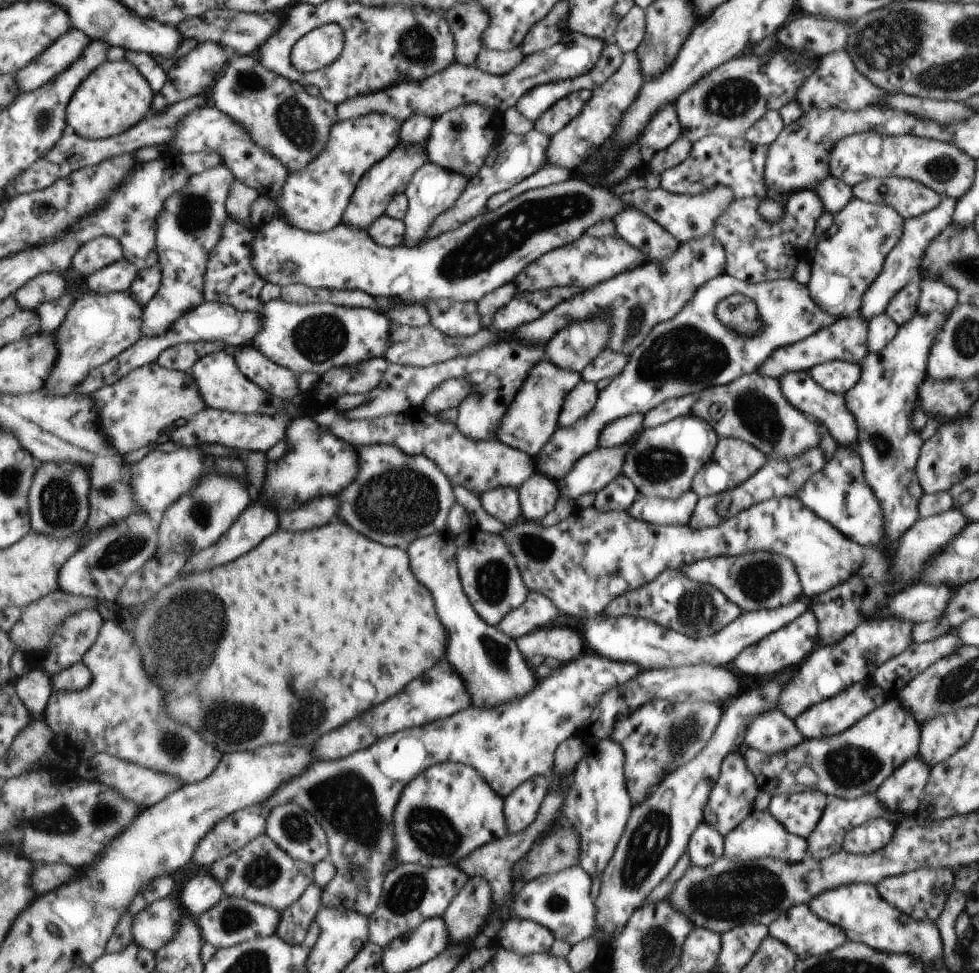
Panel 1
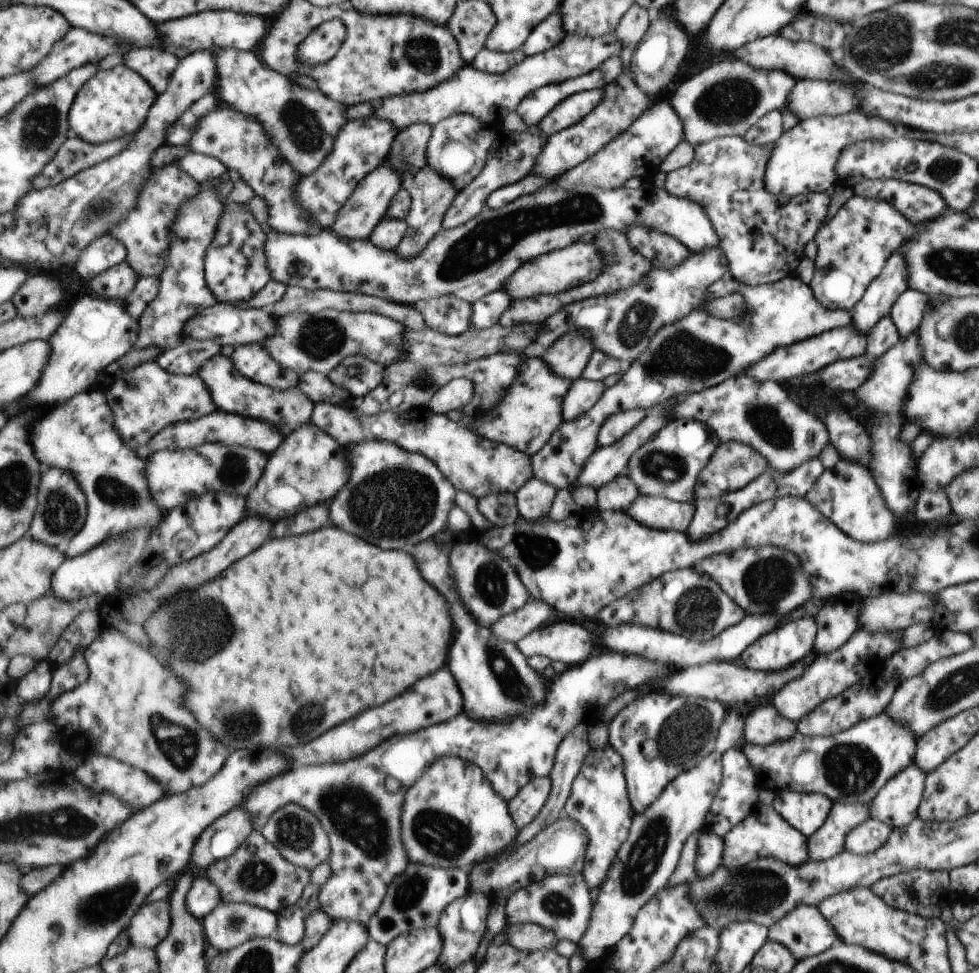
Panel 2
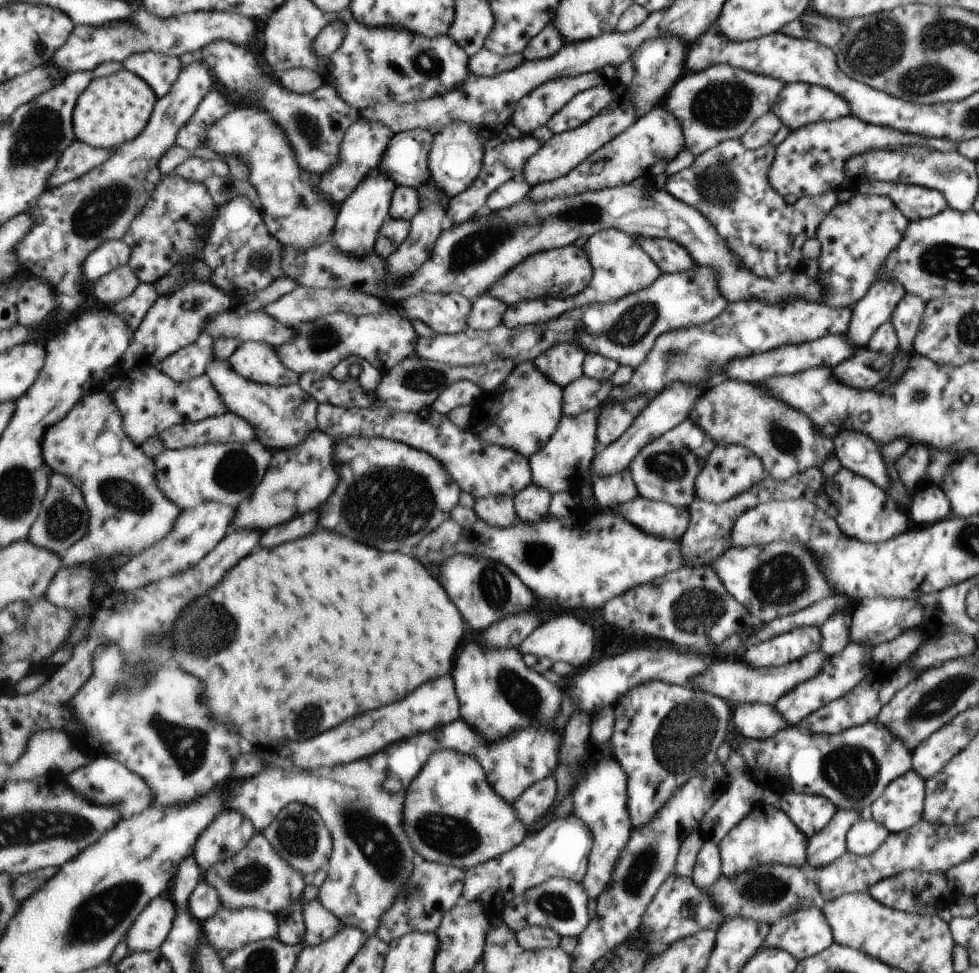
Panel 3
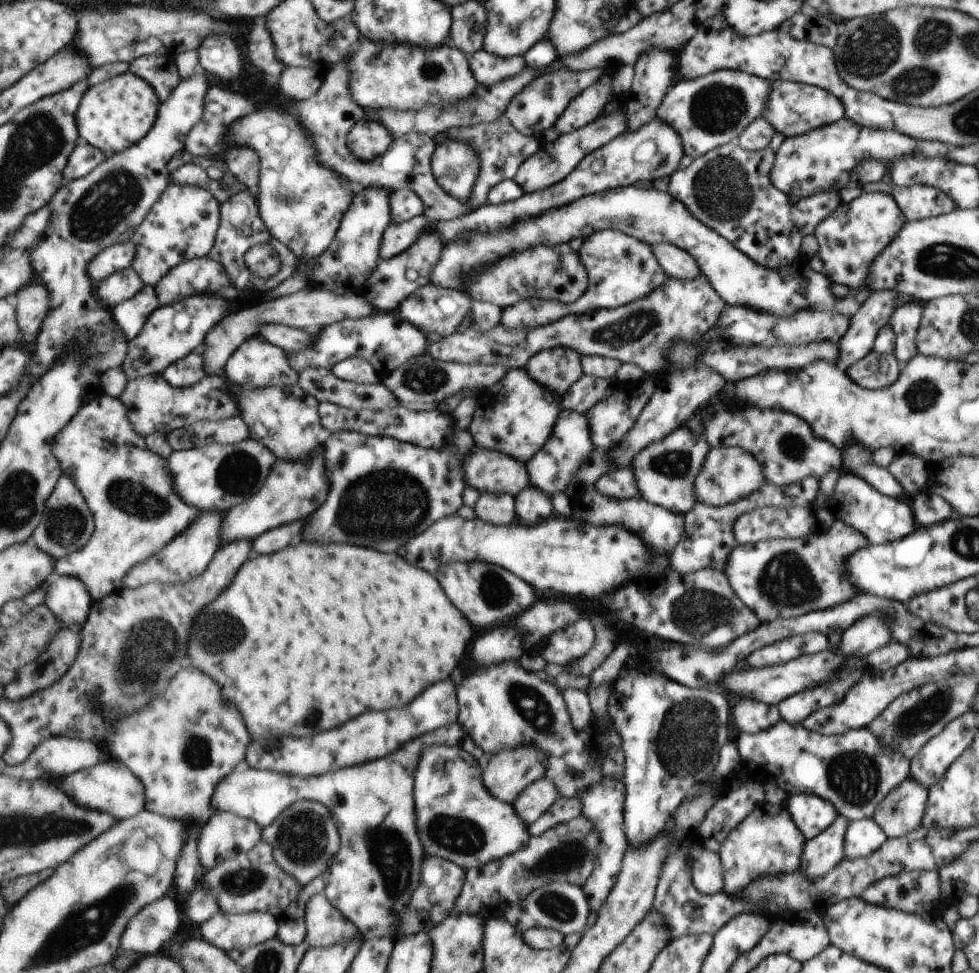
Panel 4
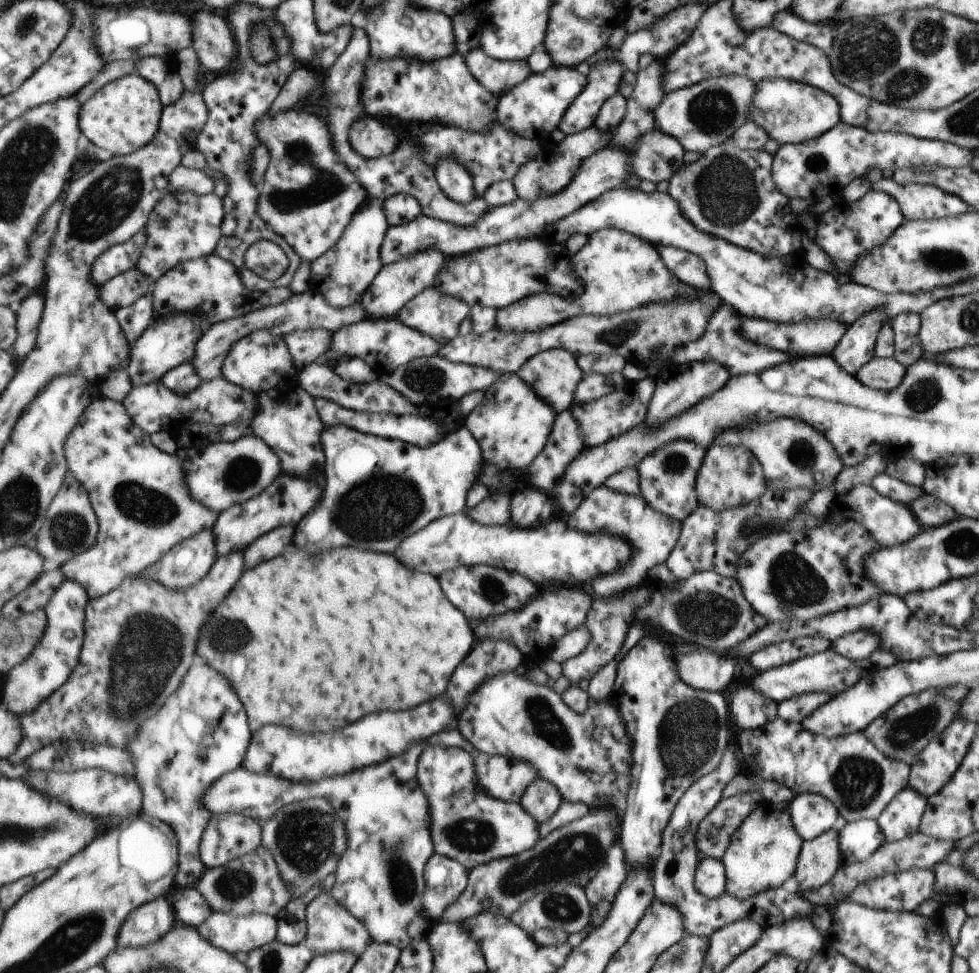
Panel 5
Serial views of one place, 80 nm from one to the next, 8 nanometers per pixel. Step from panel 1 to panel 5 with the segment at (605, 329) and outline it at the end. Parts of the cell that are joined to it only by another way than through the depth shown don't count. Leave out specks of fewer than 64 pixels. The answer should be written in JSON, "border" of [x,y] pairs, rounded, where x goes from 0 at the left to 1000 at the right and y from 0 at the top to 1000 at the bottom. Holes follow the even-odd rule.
{"border":[[[564,359],[551,362],[542,370],[533,375],[533,379],[527,383],[533,388],[533,393],[540,395],[546,405],[558,412],[566,421],[567,427],[580,421],[586,411],[586,402],[594,392],[594,382],[590,378],[589,366],[574,359]]]}

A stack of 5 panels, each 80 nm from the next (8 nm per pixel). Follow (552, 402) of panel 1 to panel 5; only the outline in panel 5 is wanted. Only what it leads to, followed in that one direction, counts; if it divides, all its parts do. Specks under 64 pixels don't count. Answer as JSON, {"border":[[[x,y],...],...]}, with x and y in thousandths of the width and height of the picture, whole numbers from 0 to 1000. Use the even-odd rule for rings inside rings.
{"border":[[[518,382],[517,384],[512,383],[508,392],[494,402],[491,413],[479,423],[473,437],[488,454],[492,470],[496,475],[508,479],[511,484],[526,483],[528,485],[528,483],[538,483],[545,476],[565,443],[566,434],[567,421],[558,412],[551,409],[540,395],[533,393],[533,388],[527,383]]]}

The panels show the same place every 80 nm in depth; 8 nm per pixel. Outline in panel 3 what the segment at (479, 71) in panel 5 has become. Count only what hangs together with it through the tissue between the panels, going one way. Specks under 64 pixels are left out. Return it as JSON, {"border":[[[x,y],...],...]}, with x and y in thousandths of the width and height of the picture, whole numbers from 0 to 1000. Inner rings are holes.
{"border":[[[491,49],[479,59],[479,74],[488,79],[499,80],[512,77],[516,73],[522,73],[534,64],[536,64],[536,60],[533,54],[510,58],[509,54]]]}

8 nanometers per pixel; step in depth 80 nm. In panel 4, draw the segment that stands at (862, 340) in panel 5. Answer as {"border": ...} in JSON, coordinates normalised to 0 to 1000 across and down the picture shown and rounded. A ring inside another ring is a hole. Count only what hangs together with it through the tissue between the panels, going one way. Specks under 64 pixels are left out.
{"border":[[[910,298],[890,299],[885,311],[867,327],[867,339],[854,354],[858,365],[853,374],[863,381],[871,372],[891,361],[896,341],[907,334],[909,324],[917,314],[917,303]]]}

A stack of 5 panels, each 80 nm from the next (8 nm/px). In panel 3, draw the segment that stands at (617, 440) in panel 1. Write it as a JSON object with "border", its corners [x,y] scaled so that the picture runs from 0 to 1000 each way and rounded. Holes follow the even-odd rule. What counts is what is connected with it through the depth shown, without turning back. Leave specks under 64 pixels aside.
{"border":[[[660,405],[639,410],[618,410],[609,419],[610,452],[614,458],[628,454],[644,438],[647,431],[662,416]]]}

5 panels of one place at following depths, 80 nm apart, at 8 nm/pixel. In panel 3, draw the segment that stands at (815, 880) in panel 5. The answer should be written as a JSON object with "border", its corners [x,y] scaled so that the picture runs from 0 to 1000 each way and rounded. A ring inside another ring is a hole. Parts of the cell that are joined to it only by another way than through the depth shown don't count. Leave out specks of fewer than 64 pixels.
{"border":[[[853,834],[851,841],[823,866],[823,887],[830,892],[845,891],[855,885],[864,874],[864,858],[882,838],[873,834]]]}

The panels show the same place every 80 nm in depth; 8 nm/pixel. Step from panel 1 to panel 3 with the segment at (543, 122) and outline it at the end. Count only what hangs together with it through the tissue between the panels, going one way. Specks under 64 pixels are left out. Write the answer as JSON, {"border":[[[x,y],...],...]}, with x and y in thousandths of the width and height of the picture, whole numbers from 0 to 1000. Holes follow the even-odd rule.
{"border":[[[612,87],[590,95],[561,123],[558,131],[565,139],[582,135],[611,118],[626,103],[624,88]]]}

